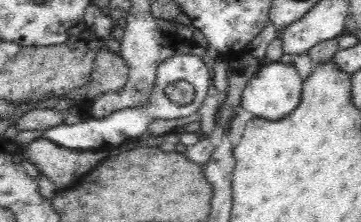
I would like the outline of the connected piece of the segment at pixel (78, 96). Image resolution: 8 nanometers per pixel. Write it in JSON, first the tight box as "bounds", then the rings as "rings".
{"bounds":[68,48,129,104],"rings":[[[102,48],[95,56],[92,68],[92,82],[80,90],[72,90],[68,98],[74,99],[78,104],[94,100],[102,94],[120,92],[129,79],[129,70],[126,61],[110,50]]]}

